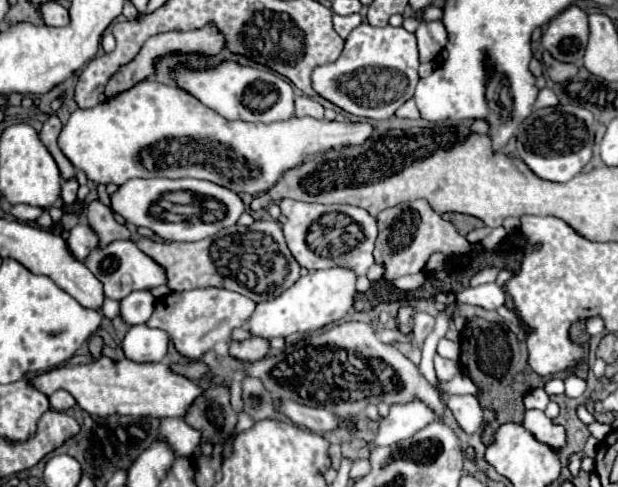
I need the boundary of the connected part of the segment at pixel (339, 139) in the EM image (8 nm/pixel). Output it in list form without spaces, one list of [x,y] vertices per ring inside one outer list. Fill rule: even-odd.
[[[140,81],[136,87],[92,107],[76,109],[70,119],[62,125],[58,135],[58,147],[70,159],[74,169],[84,171],[96,185],[116,183],[124,185],[134,177],[168,177],[168,179],[208,179],[212,183],[224,185],[236,193],[260,193],[268,191],[286,169],[292,169],[304,161],[306,155],[326,151],[338,145],[360,145],[372,135],[368,123],[338,123],[338,121],[318,121],[312,117],[290,117],[278,123],[246,123],[246,121],[226,121],[210,107],[202,105],[190,93],[168,87],[156,81]]]

